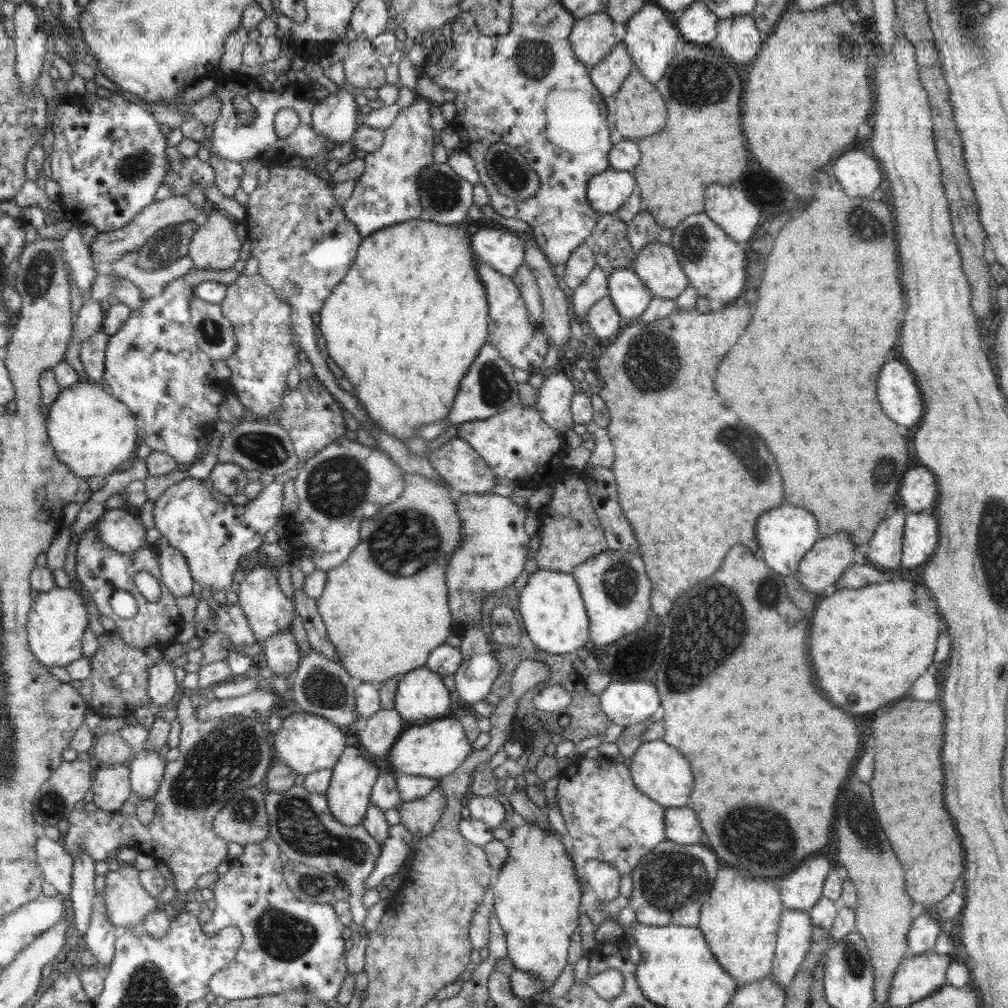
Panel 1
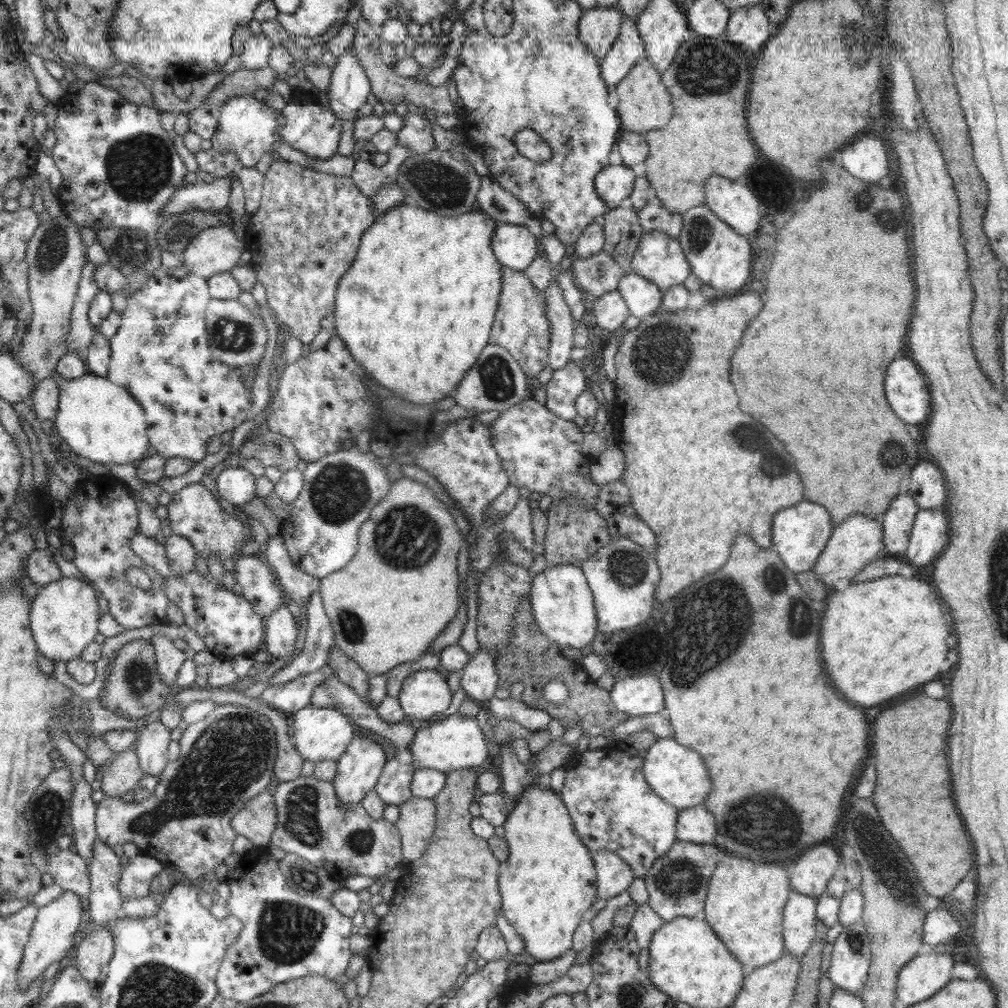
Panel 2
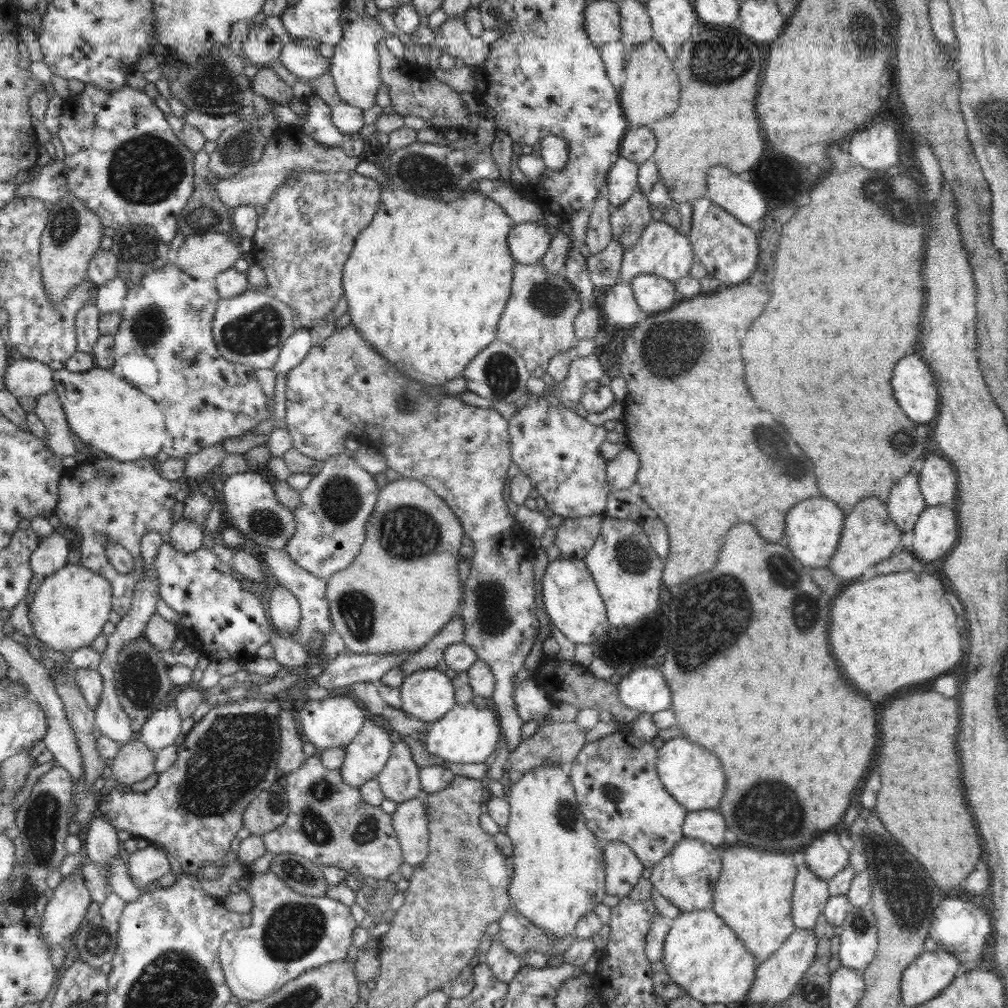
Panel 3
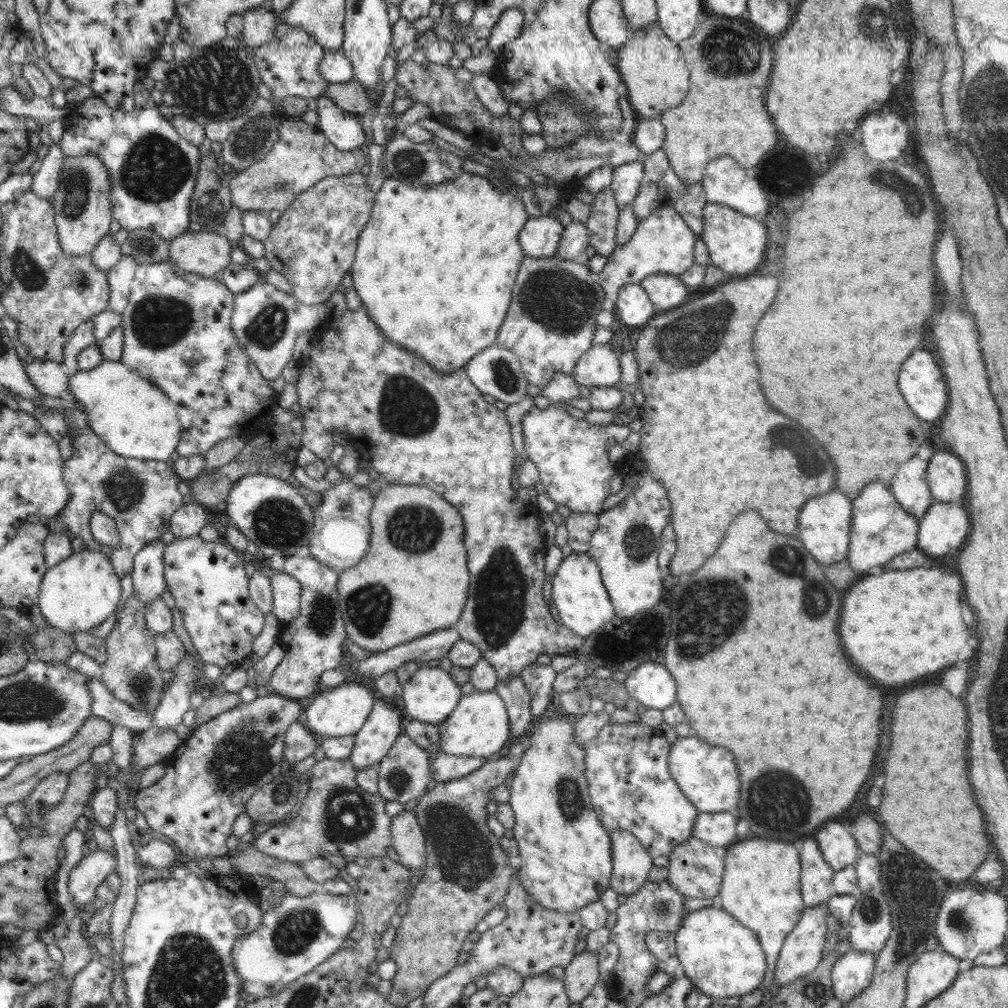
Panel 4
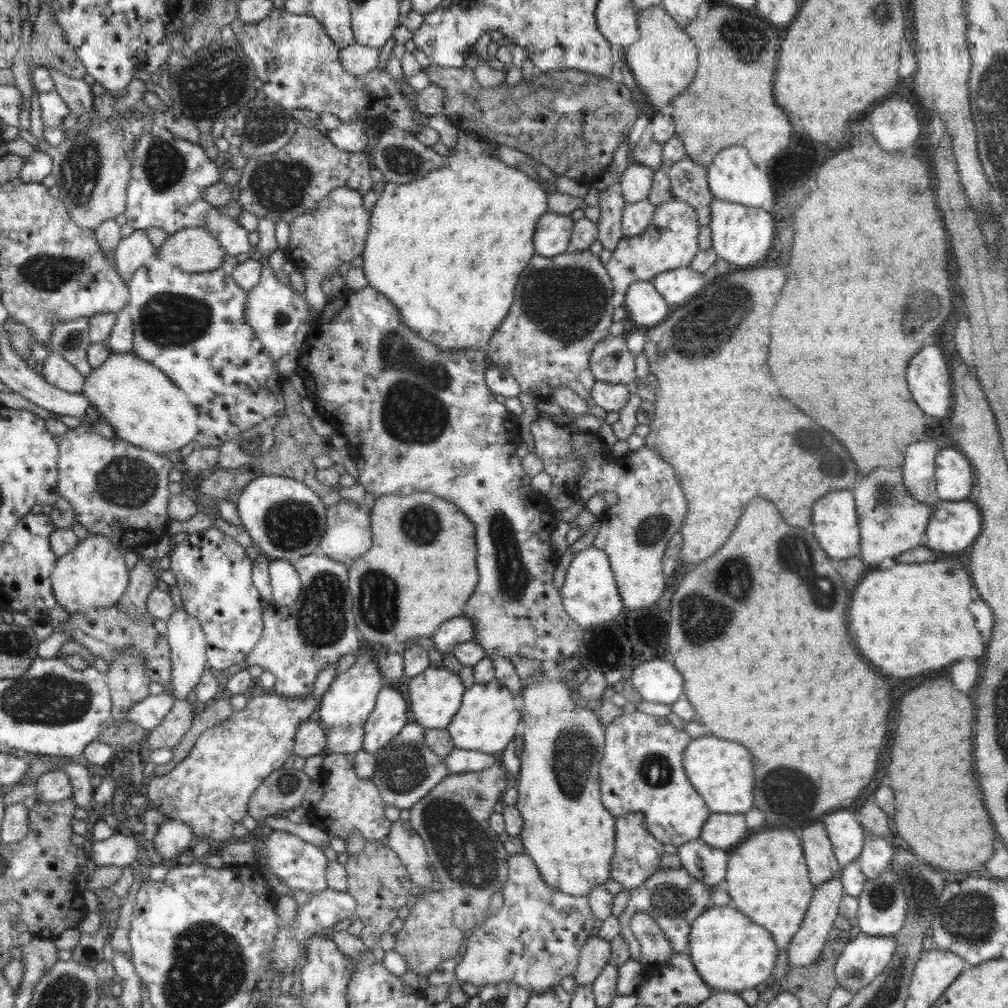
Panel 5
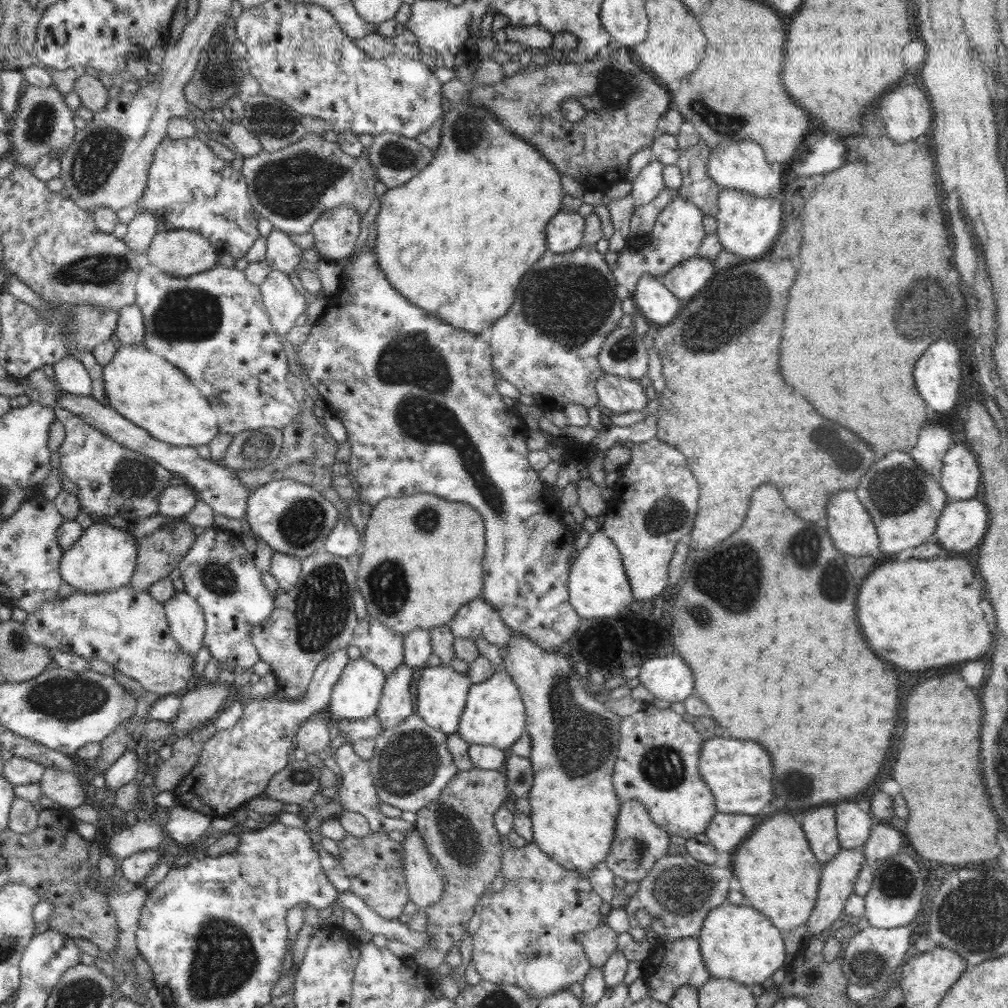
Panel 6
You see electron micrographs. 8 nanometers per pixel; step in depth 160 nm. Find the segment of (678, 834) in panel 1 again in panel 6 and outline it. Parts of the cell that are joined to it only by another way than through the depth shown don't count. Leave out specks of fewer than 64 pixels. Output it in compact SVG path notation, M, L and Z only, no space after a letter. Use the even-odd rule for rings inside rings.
M717 812L704 833L719 852L732 854L753 830L752 826L752 815Z

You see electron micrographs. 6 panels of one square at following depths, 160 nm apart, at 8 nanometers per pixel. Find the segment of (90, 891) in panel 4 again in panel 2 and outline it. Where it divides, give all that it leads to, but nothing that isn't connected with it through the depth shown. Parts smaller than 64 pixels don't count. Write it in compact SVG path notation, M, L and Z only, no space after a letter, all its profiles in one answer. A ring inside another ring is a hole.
M64 890L64 893L51 903L39 908L33 922L28 942L23 948L23 957L17 970L17 986L27 988L33 980L41 978L50 964L59 962L74 944L74 936L81 926L82 897L75 892Z

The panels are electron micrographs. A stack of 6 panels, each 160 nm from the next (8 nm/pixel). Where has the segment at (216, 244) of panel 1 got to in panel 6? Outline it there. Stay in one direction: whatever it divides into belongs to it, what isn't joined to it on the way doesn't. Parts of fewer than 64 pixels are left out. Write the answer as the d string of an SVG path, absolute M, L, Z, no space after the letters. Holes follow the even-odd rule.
M174 229L157 232L146 249L146 258L152 266L173 277L187 277L200 271L210 270L219 264L219 255L212 243L193 230Z

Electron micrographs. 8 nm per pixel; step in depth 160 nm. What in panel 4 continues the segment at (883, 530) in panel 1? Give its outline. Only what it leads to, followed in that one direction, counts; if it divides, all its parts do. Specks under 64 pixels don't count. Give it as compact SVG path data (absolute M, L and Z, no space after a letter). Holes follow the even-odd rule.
M914 456L903 462L889 484L891 493L908 514L921 519L935 501L927 483L929 461Z

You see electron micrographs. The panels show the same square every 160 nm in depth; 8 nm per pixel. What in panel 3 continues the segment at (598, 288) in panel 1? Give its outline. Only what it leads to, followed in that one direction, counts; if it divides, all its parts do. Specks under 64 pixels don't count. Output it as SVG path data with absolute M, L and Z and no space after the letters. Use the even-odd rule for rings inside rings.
M611 240L605 250L587 258L587 270L594 286L612 286L619 282L624 246L617 240Z

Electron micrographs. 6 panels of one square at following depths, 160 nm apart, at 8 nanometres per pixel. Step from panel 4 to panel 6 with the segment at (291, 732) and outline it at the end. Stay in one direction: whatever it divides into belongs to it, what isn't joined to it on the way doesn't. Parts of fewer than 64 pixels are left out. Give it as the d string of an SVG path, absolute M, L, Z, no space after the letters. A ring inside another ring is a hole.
M311 716L296 732L296 746L306 753L318 754L331 746L334 736L332 724Z

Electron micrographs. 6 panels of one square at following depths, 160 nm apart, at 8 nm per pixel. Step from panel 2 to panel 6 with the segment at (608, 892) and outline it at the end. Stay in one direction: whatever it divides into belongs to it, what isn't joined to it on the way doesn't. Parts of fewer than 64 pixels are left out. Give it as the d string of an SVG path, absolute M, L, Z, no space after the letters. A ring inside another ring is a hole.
M637 800L621 803L610 852L604 860L617 878L626 882L638 882L644 879L654 863L667 854L670 835L664 832L650 818L649 812Z

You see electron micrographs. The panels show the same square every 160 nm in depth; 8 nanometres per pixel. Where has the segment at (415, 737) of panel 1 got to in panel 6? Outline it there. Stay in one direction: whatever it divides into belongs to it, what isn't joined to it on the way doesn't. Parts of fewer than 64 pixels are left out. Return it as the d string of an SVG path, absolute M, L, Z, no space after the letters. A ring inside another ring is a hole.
M503 670L494 672L491 678L469 688L457 734L467 743L495 746L504 750L522 736L525 724L525 706L520 691L511 676Z

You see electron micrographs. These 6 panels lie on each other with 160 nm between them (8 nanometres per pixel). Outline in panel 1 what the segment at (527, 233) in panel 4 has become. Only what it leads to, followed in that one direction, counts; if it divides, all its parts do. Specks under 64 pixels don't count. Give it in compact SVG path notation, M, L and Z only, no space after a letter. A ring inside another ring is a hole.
M482 227L471 236L472 251L478 257L477 260L510 277L519 266L525 264L526 249L522 243L523 239L520 239L517 232L507 228Z

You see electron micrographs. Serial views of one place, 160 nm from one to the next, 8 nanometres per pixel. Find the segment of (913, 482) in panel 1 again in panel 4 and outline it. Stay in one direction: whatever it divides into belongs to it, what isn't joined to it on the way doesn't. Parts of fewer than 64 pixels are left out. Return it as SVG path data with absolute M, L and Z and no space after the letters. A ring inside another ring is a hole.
M934 451L927 466L927 483L936 501L964 505L967 474L963 461L951 451Z

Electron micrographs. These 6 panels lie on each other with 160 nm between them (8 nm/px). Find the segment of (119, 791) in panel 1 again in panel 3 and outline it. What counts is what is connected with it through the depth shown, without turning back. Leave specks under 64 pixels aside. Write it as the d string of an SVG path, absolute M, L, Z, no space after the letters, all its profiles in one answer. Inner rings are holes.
M134 738L126 746L122 746L113 758L112 777L115 782L127 785L142 782L155 773L154 761L157 752L148 749L142 741Z

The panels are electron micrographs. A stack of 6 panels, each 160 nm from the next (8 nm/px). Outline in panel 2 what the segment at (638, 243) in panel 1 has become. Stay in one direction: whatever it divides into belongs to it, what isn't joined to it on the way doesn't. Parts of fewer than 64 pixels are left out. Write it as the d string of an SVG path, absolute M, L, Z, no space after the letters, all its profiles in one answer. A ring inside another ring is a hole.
M656 196L651 198L637 212L637 215L643 233L650 230L659 230L677 239L680 232L682 232L682 214L670 212Z

